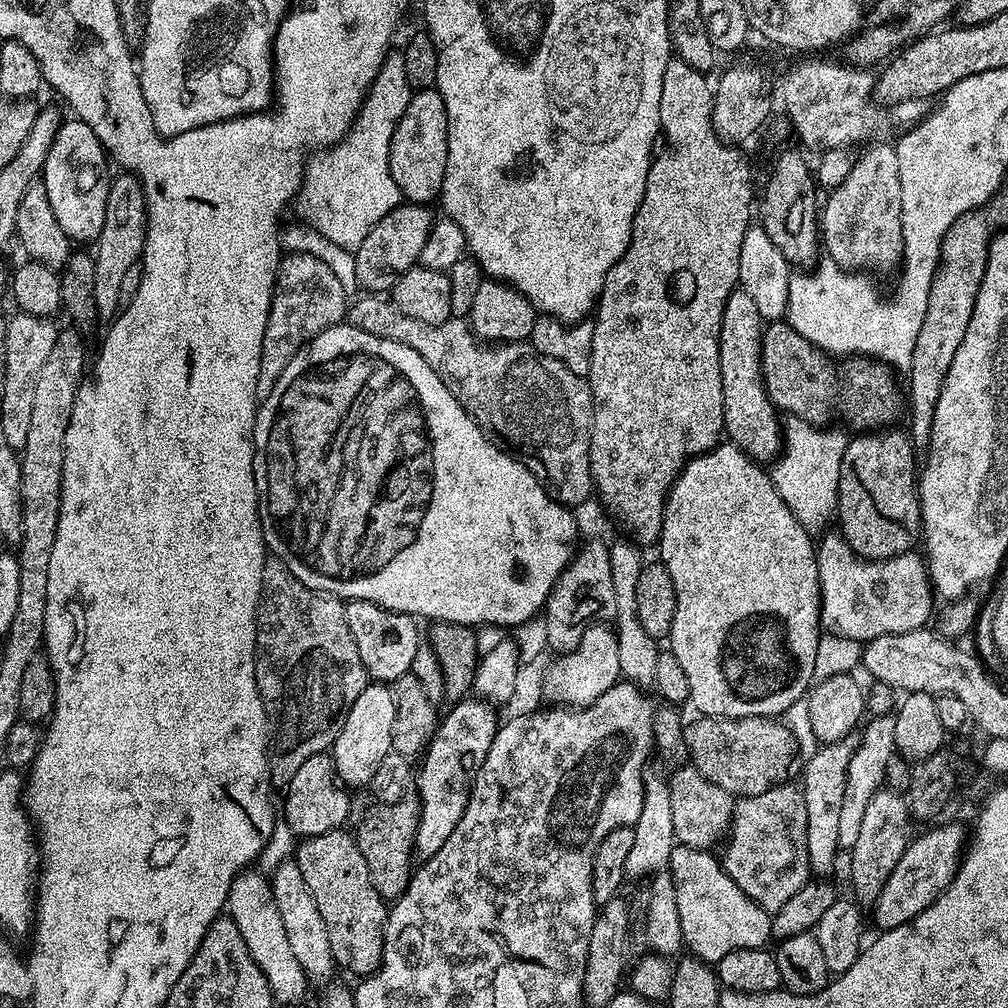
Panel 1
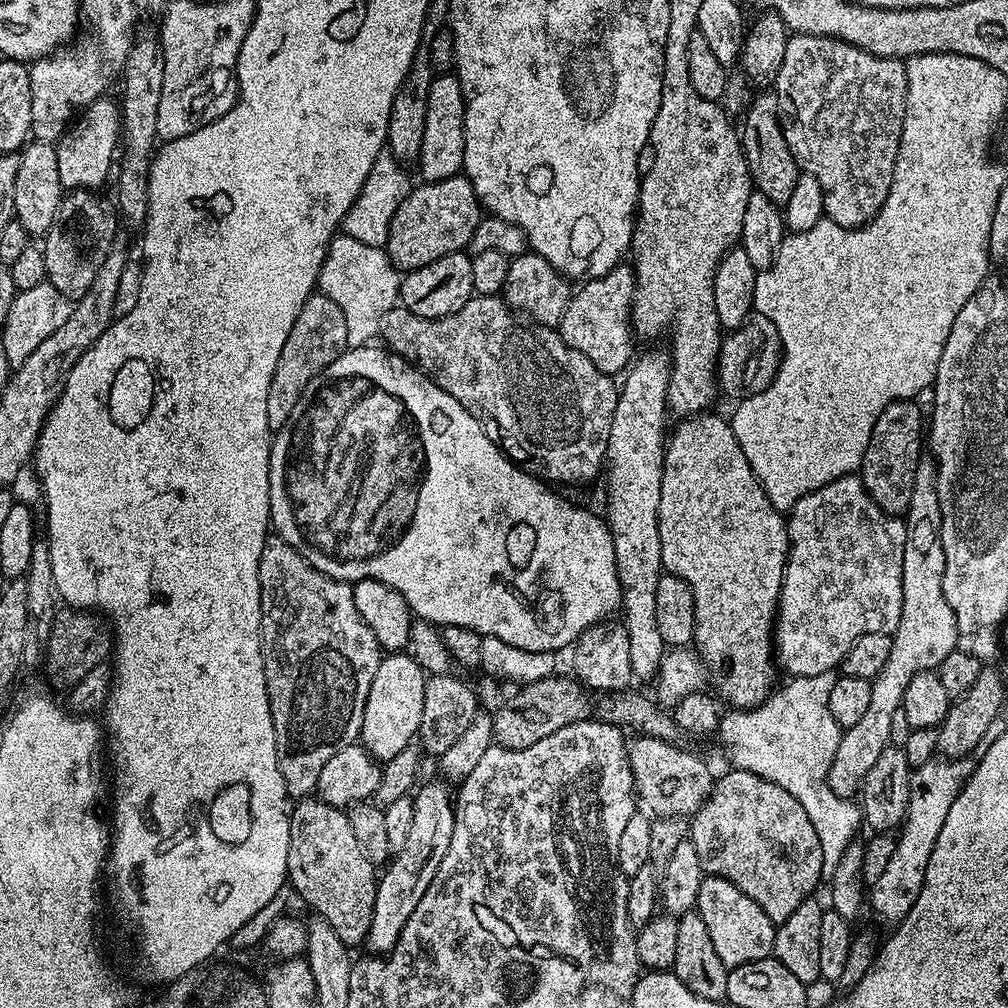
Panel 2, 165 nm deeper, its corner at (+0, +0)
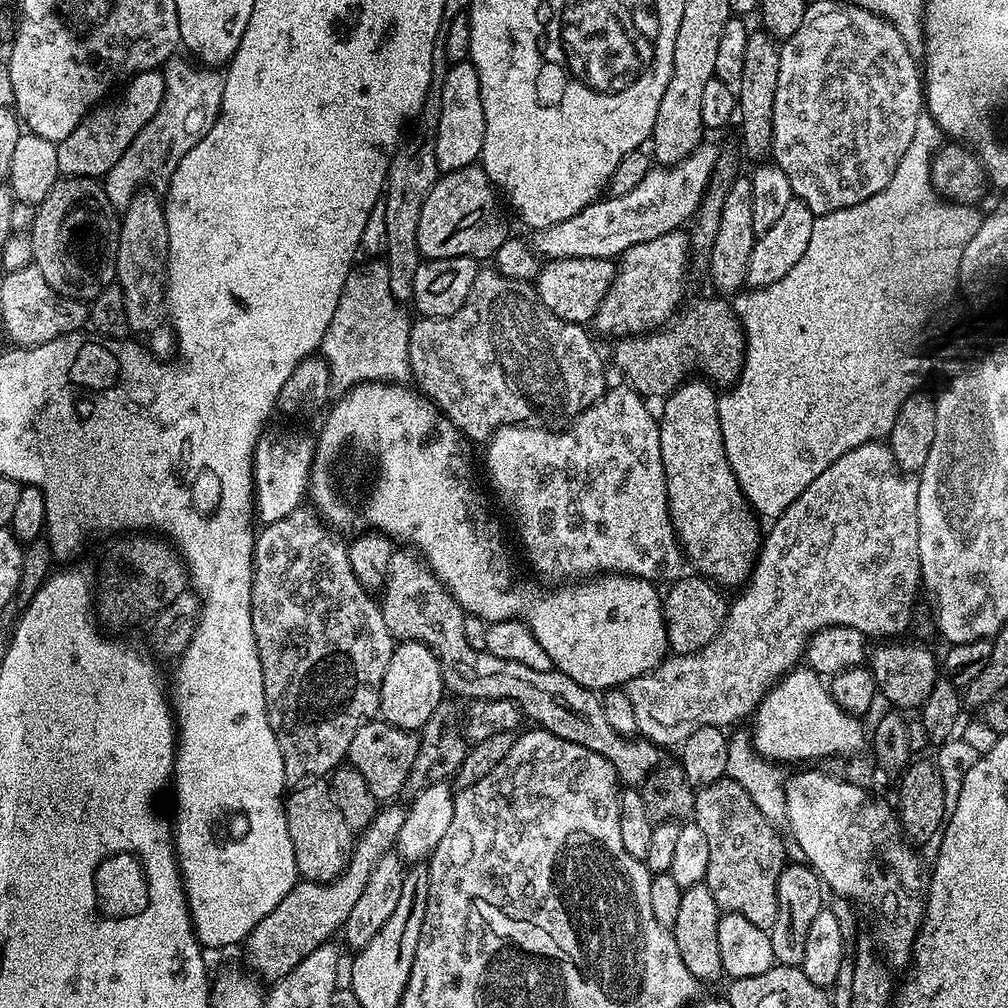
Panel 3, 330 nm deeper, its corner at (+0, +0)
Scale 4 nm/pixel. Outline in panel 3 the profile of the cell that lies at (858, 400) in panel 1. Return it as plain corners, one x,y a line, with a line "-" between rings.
716,299
720,300
700,300
688,309
685,307
684,317
673,319
663,330
615,341
612,360
633,390
645,398
666,398
684,383
686,374
696,373
716,386
735,385
744,369
744,325
740,323
735,307
724,301
727,299

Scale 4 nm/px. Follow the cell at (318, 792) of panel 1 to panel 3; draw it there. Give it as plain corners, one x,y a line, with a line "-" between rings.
373,718
360,727
358,734
354,734
346,760
354,770
358,770
358,774
362,774
362,778
366,778
370,794
374,794
377,802
392,802
399,797
396,795
404,792
414,758
418,758
419,745
419,735
385,724
383,719

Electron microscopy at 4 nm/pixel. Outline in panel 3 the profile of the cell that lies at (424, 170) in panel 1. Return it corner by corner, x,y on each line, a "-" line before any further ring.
469,59
449,63
446,82
442,82
442,114
438,118
434,154
441,173
462,170
476,164
482,150
482,138
486,138
486,114
482,114
482,86
478,86
478,70

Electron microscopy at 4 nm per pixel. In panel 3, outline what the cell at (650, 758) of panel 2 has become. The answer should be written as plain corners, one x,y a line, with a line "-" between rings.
415,550
408,552
393,551
388,567
388,577
384,579
382,595
378,603
380,613
390,630
393,641
403,642
413,640
419,644
425,644
429,650
438,658
438,666
442,670
445,689
453,697
468,696
469,701
473,700
509,700
520,708
525,717
533,720
533,725
539,726
543,731
554,734
566,742
574,742
578,746
586,746
586,750
594,750
594,754
602,754
614,766
617,777
625,785
640,786
644,780
656,768
662,764
660,752
661,745
653,744
652,741
643,738
633,738
618,734
614,726
610,726
606,718
606,710
602,710
602,699
593,689
586,686
578,686
574,678
558,671
530,670
530,666
522,666
522,662
514,662
506,658
498,658
489,652
479,652
466,642
466,626
464,617
466,615
459,602
448,592
440,579
432,572
431,566
425,562
424,557

